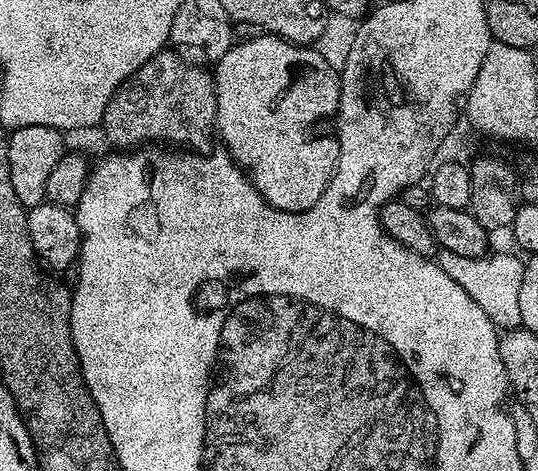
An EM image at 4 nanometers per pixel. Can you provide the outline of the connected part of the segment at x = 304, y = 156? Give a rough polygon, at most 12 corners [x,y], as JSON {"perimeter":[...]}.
{"perimeter":[[280,36],[214,65],[217,136],[271,208],[325,194],[340,73]]}

